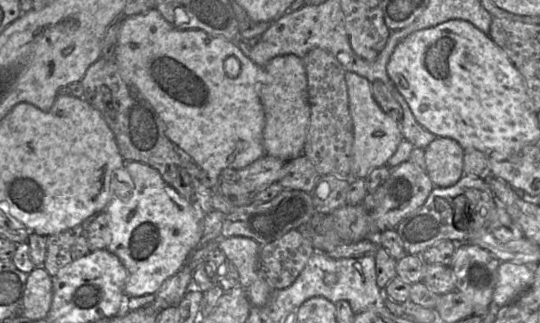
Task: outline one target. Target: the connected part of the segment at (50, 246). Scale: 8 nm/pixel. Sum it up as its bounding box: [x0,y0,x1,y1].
[44,224,83,277]

